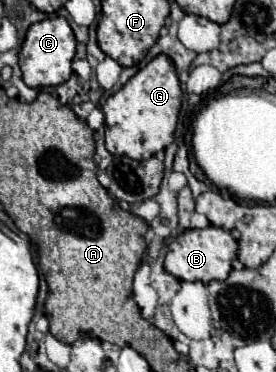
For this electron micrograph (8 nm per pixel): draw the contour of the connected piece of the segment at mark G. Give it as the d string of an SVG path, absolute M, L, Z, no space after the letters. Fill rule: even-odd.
M158 55L102 105L106 117L106 149L112 155L126 155L136 161L150 159L166 149L174 141L180 99L182 89L174 63L166 55Z

